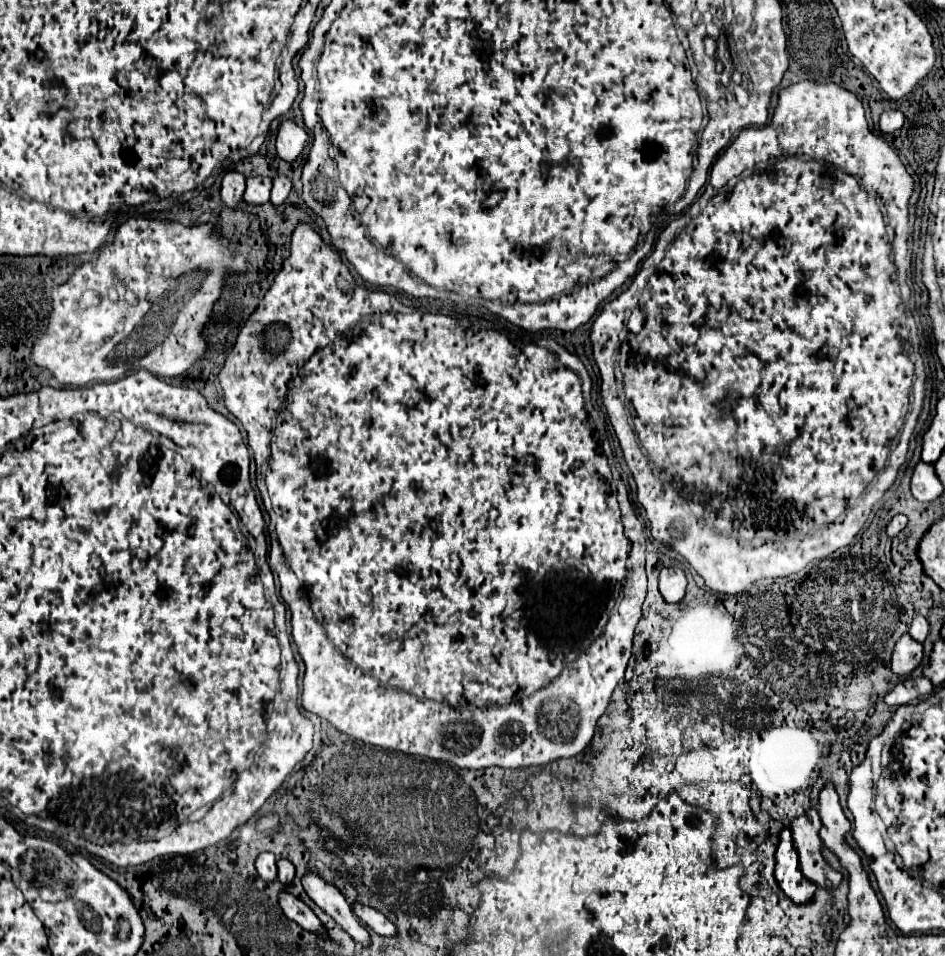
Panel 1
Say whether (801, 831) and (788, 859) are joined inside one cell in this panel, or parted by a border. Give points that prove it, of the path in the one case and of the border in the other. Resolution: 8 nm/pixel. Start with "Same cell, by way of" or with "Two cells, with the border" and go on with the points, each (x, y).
Two cells, with the border (790, 829), (792, 831), (795, 851), (798, 851), (800, 870), (808, 880), (815, 882), (819, 888)

